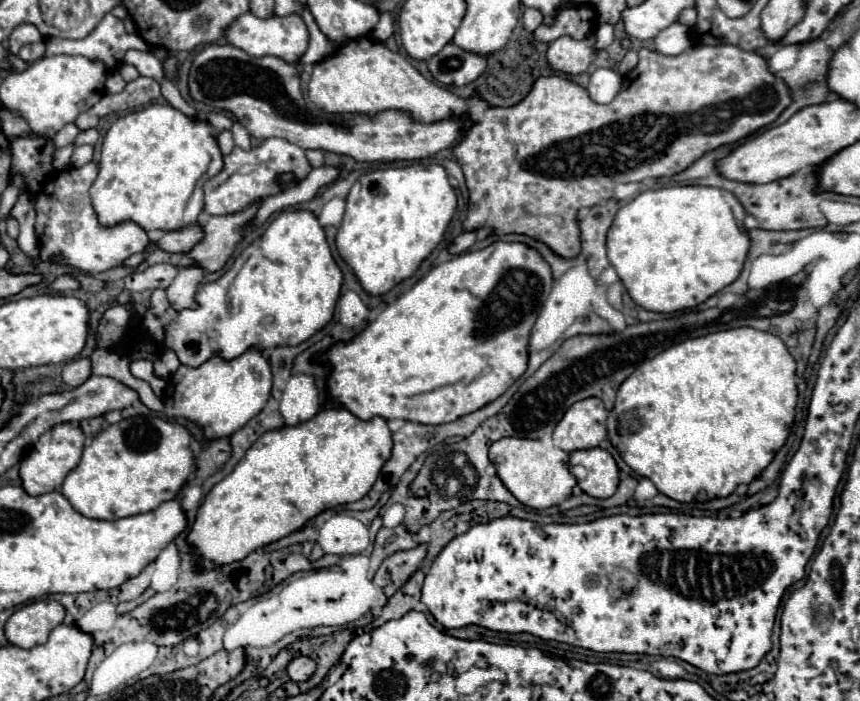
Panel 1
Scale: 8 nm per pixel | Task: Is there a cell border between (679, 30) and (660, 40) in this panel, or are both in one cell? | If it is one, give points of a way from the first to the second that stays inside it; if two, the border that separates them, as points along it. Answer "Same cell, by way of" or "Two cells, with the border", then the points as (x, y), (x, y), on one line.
Same cell, by way of (671, 41)

